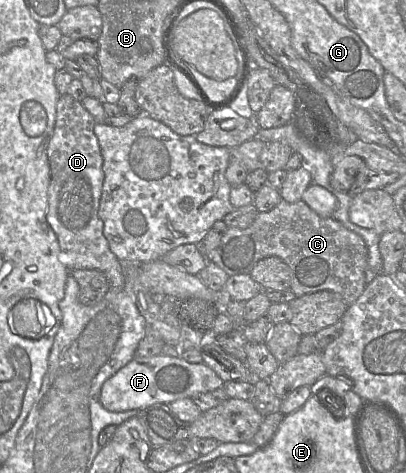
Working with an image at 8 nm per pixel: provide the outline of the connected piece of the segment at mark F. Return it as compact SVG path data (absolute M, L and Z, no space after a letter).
M136 357L103 384L99 402L110 412L141 410L148 406L192 398L222 388L222 379L205 363L189 363L180 357Z

